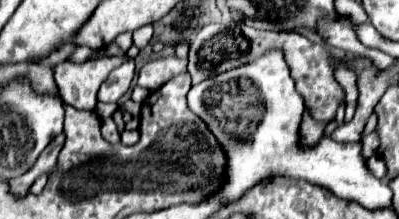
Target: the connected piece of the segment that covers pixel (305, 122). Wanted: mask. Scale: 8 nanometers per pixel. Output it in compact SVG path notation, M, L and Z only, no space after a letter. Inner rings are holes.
M304 110L304 118L302 118L302 138L306 140L306 144L316 144L318 138L324 136L326 124L318 124L318 120L314 120L310 116L310 110Z

